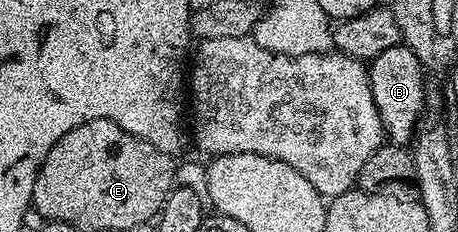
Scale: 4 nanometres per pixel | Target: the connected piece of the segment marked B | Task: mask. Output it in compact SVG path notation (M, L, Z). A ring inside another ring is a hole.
M398 45L379 53L368 64L369 84L375 97L375 109L379 109L386 140L393 145L409 145L422 122L421 110L425 107L425 75L421 72L422 60L416 59L411 49Z

